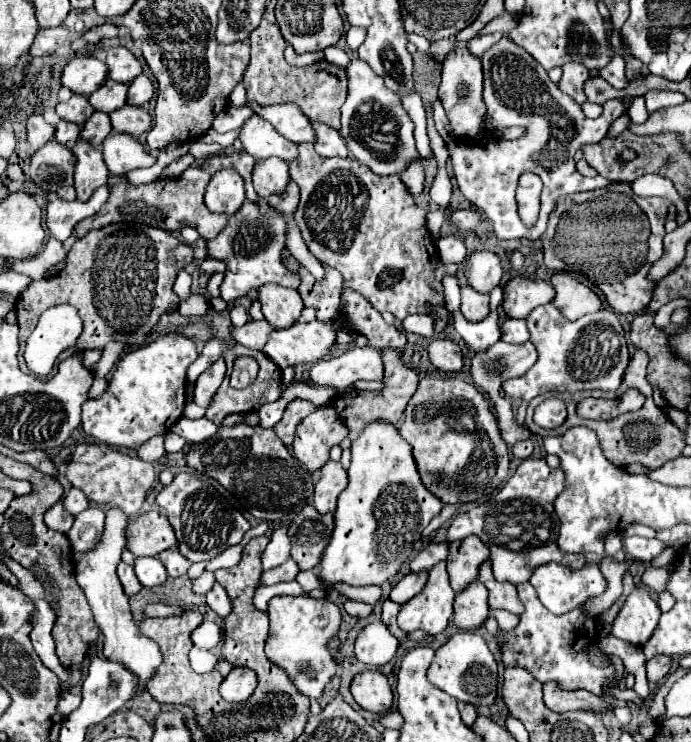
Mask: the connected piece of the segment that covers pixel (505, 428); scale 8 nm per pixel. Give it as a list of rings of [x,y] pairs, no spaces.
[[[498,396],[493,400],[497,412],[498,426],[500,428],[502,439],[512,446],[515,443],[529,439],[531,432],[525,427],[520,426],[514,419],[511,399]]]

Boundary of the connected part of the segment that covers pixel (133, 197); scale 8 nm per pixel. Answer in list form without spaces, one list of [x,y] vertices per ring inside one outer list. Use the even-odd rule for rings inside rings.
[[[190,168],[178,178],[158,178],[150,184],[140,184],[140,186],[128,184],[124,176],[110,176],[108,184],[112,186],[112,194],[108,202],[102,206],[98,214],[94,214],[92,218],[84,218],[84,222],[76,226],[78,238],[82,238],[92,228],[102,228],[112,222],[142,222],[168,232],[182,230],[184,224],[188,224],[196,228],[204,240],[212,240],[222,232],[222,228],[228,222],[228,216],[212,214],[206,208],[204,190],[208,182],[210,182],[210,174],[206,170],[190,170]]]

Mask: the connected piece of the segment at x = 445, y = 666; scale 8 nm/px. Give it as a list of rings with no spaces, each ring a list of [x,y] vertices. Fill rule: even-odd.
[[[458,632],[436,650],[436,658],[428,670],[428,680],[460,702],[490,706],[492,702],[496,702],[498,662],[482,636],[478,636],[476,632]]]

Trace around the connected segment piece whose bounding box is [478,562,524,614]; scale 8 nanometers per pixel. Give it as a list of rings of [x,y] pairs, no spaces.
[[[484,562],[484,566],[480,566],[478,580],[490,592],[490,596],[488,596],[490,608],[502,608],[502,610],[508,610],[512,614],[522,614],[524,612],[524,604],[520,602],[520,598],[516,594],[516,586],[512,586],[508,582],[496,582],[496,578],[492,576],[490,562]]]

